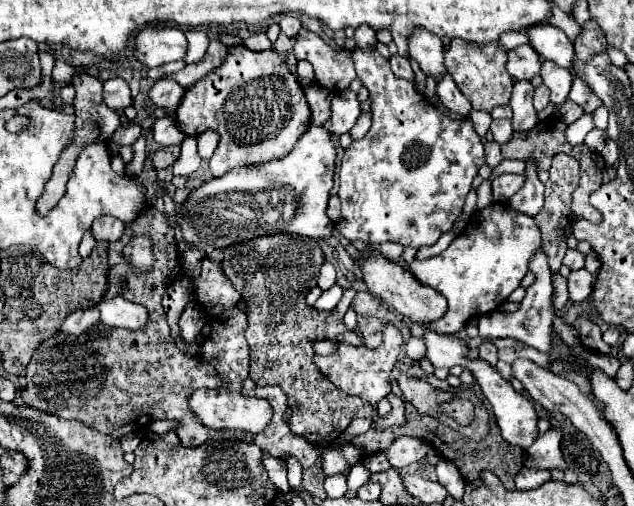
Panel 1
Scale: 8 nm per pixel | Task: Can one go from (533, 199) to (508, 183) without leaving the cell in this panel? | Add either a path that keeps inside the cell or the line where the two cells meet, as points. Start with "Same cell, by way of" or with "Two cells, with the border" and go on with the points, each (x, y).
Two cells, with the border (507, 202), (525, 185), (526, 176), (524, 175)

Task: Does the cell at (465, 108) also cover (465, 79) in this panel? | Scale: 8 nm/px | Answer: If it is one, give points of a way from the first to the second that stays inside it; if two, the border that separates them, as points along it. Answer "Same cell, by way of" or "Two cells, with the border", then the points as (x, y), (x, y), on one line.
Two cells, with the border (446, 73), (453, 77), (463, 96), (471, 103), (472, 109)

